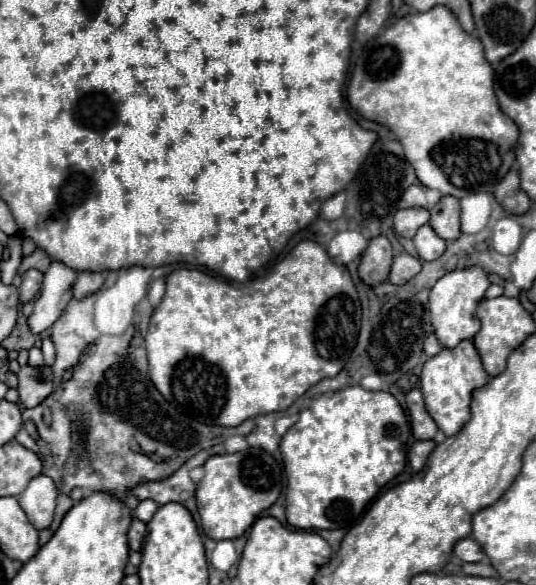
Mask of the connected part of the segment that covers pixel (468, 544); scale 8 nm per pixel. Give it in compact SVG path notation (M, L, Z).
M463 538L455 544L455 556L461 558L463 562L481 562L485 560L483 548L473 540L473 538Z

